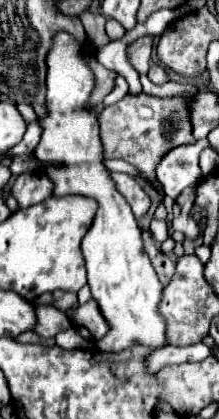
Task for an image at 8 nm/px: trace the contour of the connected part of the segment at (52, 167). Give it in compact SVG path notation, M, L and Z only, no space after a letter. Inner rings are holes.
M55 32L51 48L47 52L47 104L45 104L47 116L39 120L43 134L41 134L41 140L33 154L39 162L45 164L45 174L53 182L53 196L61 198L61 196L77 194L77 196L93 198L99 204L93 224L91 224L91 230L83 236L83 242L81 242L81 250L83 250L83 258L85 258L87 274L89 274L91 294L97 300L105 320L109 320L109 324L111 324L111 332L103 340L97 342L97 348L109 350L109 352L119 352L123 348L129 348L133 342L161 348L167 344L165 342L165 320L157 312L157 304L159 304L163 286L151 266L147 252L143 250L141 230L131 212L131 206L125 200L125 196L117 190L117 186L111 178L111 170L103 164L105 154L103 154L103 142L99 138L99 120L97 120L97 114L93 112L93 108L89 108L89 98L95 88L95 74L83 56L85 56L85 50L83 50L81 42L77 42L67 32Z

